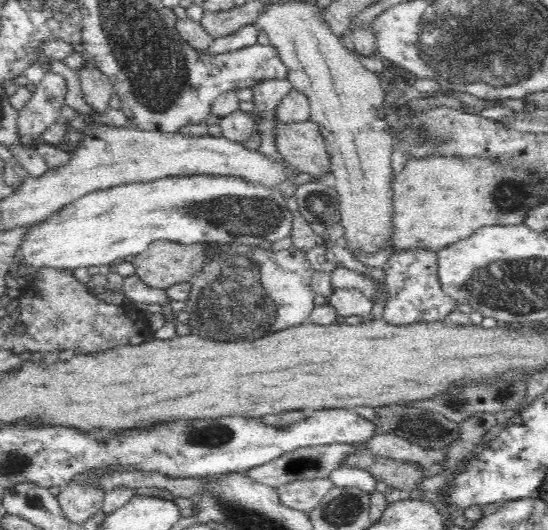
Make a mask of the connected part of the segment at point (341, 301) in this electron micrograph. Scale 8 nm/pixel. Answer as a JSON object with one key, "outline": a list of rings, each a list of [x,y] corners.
{"outline":[[[352,289],[334,290],[328,303],[341,317],[360,317],[362,322],[371,319],[373,304],[358,291]]]}

